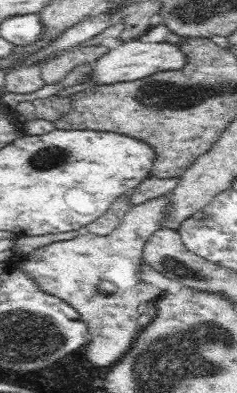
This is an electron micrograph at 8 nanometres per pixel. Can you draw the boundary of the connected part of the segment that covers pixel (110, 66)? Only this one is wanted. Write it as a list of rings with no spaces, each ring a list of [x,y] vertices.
[[[131,39],[121,43],[121,46],[108,51],[94,65],[93,81],[101,83],[127,83],[143,78],[155,77],[155,74],[167,71],[183,71],[189,66],[189,57],[180,45],[166,41],[158,43],[141,42]]]

